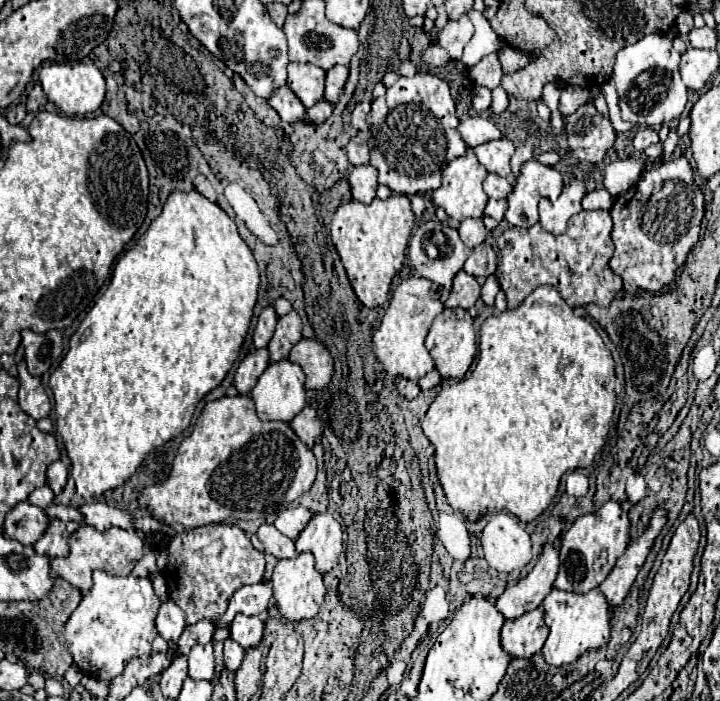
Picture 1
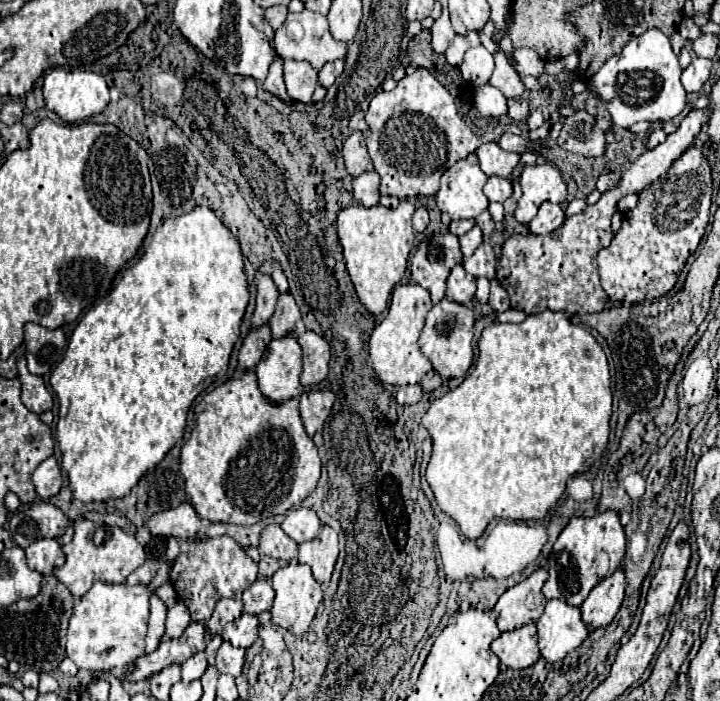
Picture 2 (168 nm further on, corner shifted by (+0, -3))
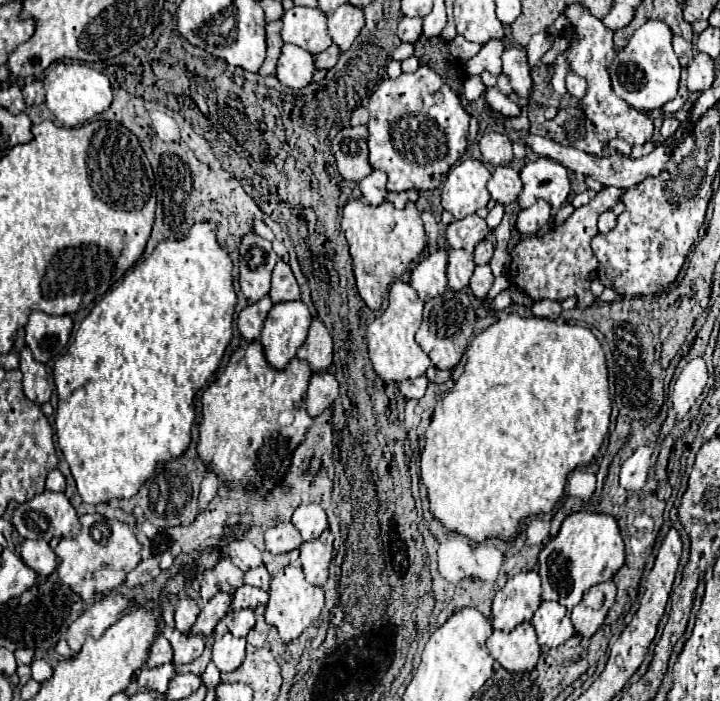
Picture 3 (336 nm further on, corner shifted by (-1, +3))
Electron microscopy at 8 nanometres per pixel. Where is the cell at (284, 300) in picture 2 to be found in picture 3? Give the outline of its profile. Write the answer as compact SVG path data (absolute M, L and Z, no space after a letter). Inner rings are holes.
M278 261L272 271L272 289L270 289L272 303L286 303L286 301L298 301L300 289L292 275L292 269L288 263Z

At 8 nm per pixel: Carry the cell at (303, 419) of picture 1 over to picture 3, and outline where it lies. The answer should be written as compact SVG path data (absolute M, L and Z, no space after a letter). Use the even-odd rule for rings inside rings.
M314 373L306 395L306 411L314 419L324 413L338 397L338 381L330 373Z

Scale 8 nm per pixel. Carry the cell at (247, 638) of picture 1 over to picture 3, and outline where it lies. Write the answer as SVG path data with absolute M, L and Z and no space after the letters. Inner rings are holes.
M240 609L240 611L234 611L234 613L226 613L222 623L228 627L228 631L234 637L246 637L248 631L254 627L256 617L254 617L252 609Z

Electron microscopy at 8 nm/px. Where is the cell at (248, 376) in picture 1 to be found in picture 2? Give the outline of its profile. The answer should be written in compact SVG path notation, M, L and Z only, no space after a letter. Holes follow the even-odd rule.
M267 325L253 327L247 333L247 337L243 339L243 345L239 349L239 371L253 369L259 363L259 359L263 357L265 349L267 349L269 339L271 339L271 331Z

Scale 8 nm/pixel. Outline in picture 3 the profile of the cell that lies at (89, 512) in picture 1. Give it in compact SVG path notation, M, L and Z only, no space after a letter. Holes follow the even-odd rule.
M206 473L202 485L200 485L200 493L198 493L198 511L206 511L208 503L214 499L216 491L218 491L218 477L214 477L214 473Z

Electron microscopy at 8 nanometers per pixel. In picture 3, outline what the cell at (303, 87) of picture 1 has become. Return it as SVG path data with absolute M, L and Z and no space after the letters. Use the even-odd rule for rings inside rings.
M284 45L276 65L276 77L290 89L302 89L312 81L314 57L296 45Z

